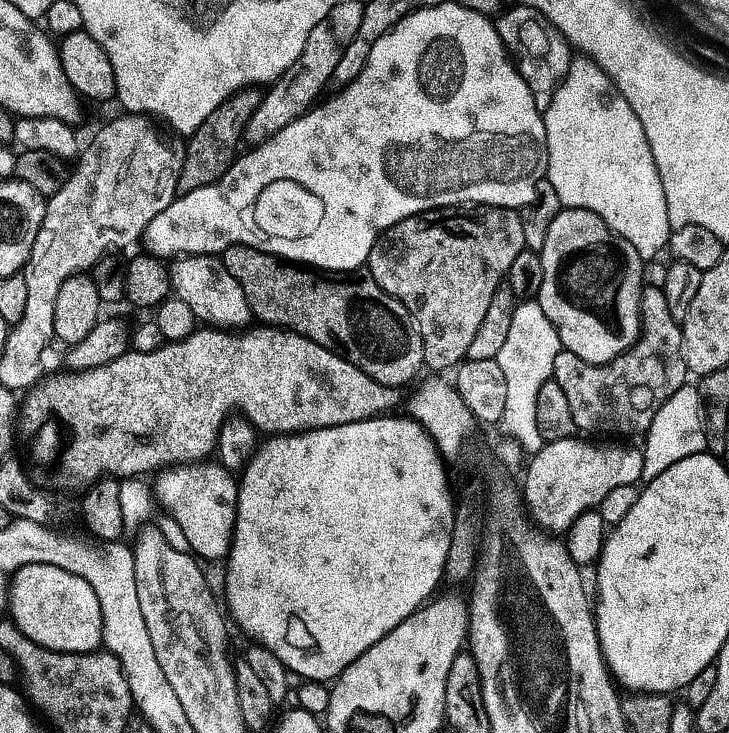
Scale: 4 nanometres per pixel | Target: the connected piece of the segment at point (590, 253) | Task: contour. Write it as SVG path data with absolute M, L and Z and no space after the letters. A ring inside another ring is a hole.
M564 208L554 218L546 246L539 255L545 281L538 299L550 322L560 331L561 345L567 351L578 354L578 358L588 364L607 366L639 341L642 335L642 264L635 252L625 251L602 218ZM619 320L620 328L612 328Z

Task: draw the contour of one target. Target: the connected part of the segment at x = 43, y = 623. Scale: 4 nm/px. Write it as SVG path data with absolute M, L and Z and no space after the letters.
M27 565L15 572L15 605L10 609L10 620L26 639L51 652L94 652L101 647L104 619L91 584L54 566Z

